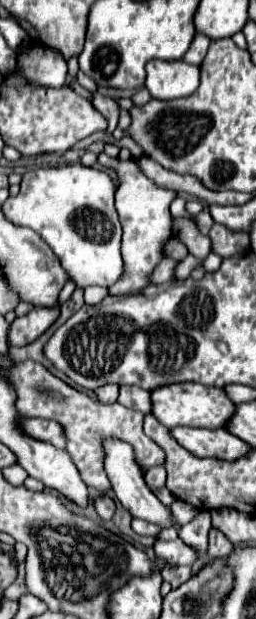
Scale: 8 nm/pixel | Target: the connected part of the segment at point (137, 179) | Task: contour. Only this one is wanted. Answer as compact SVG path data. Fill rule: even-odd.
M101 152L98 163L116 168L120 176L120 184L116 190L116 208L123 228L121 252L126 269L124 276L114 286L110 286L110 294L138 292L150 284L148 276L154 270L154 266L162 260L162 244L172 234L170 202L176 198L176 192L162 188L150 178L146 178L144 172L134 164L134 160L116 160Z

